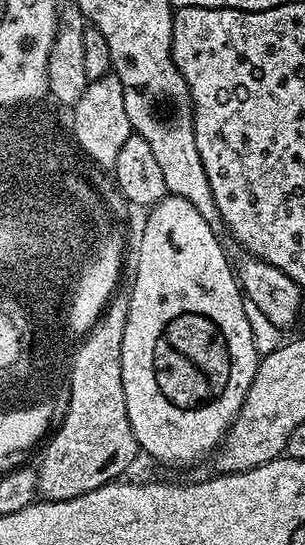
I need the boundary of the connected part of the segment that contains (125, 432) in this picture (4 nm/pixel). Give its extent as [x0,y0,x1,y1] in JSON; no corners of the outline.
[34,297,138,502]

